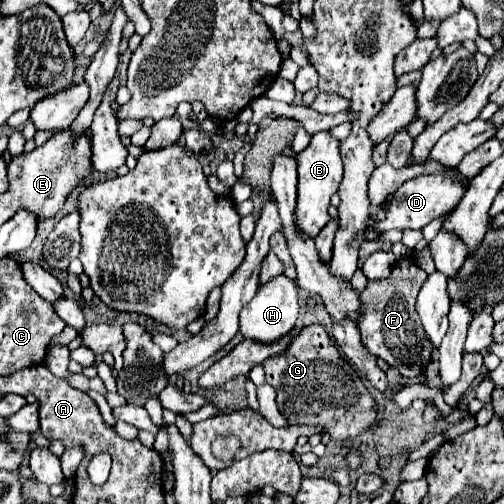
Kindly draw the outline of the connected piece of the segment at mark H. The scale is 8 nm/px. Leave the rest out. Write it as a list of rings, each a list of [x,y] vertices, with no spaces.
[[[284,274],[268,280],[266,284],[262,284],[256,292],[256,296],[244,304],[244,310],[240,310],[240,334],[244,338],[250,340],[258,340],[258,342],[276,342],[278,338],[282,338],[284,334],[288,334],[300,314],[300,298],[298,298],[298,288],[296,282],[286,278]]]

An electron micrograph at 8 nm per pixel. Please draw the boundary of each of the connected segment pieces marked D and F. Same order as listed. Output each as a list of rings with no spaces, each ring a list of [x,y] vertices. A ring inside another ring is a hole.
[[[422,174],[418,178],[412,178],[408,182],[404,182],[396,194],[388,200],[386,204],[386,220],[378,222],[376,224],[376,230],[390,230],[390,228],[400,228],[400,230],[406,230],[406,228],[412,228],[412,230],[422,230],[430,220],[434,218],[440,218],[446,212],[450,212],[458,202],[460,198],[464,196],[464,180],[454,180],[450,176],[444,176],[444,174]]]
[[[404,258],[396,262],[388,278],[368,282],[366,290],[362,292],[362,316],[358,324],[362,344],[368,348],[370,354],[382,358],[388,366],[398,368],[404,378],[414,378],[422,374],[434,352],[432,342],[428,342],[428,336],[424,334],[420,318],[414,310],[418,290],[426,278],[428,274],[412,258]]]

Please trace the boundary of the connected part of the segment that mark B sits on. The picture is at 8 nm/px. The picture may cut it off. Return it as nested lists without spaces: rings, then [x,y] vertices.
[[[318,132],[312,136],[312,142],[306,150],[302,150],[298,158],[298,198],[296,198],[296,228],[308,236],[316,238],[320,228],[328,224],[328,206],[330,196],[336,194],[338,184],[342,180],[342,158],[338,150],[338,140],[330,136],[330,132]]]

